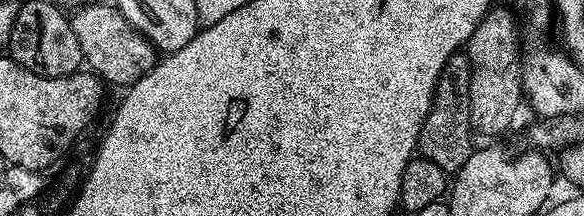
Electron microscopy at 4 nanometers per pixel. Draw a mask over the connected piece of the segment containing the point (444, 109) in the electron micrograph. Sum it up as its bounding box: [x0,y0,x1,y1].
[419,52,475,175]

